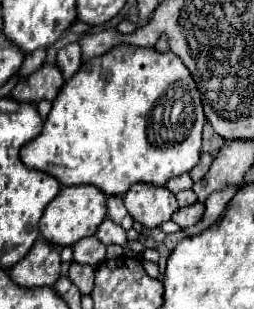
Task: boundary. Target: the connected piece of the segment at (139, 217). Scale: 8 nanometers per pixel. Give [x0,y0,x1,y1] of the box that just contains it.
[123,182,179,228]

